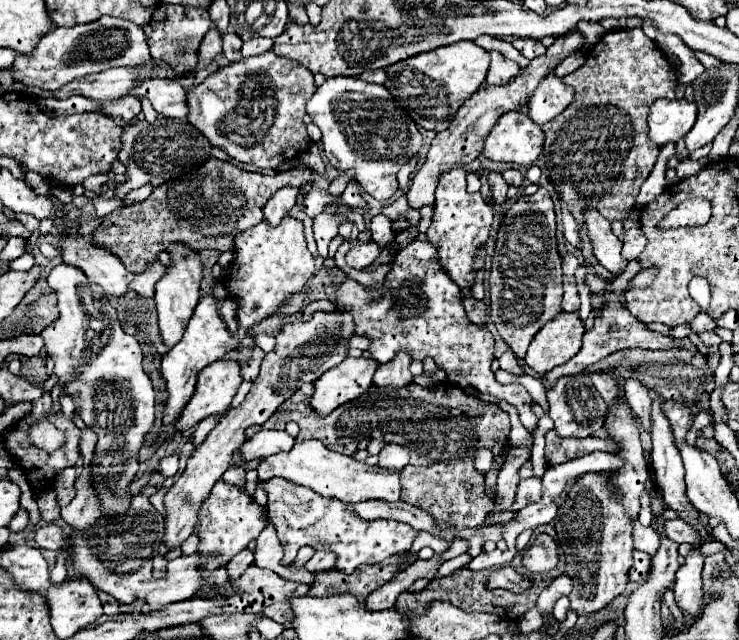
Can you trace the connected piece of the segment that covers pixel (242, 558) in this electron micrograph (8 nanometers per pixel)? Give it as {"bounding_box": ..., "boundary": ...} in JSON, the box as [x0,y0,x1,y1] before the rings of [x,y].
{"bounding_box":[226,548,254,578],"boundary":[[[246,548],[246,550],[242,550],[240,554],[236,554],[228,564],[226,564],[226,572],[228,572],[228,576],[230,578],[240,578],[242,574],[244,574],[244,570],[252,564],[252,560],[254,560],[254,554]]]}

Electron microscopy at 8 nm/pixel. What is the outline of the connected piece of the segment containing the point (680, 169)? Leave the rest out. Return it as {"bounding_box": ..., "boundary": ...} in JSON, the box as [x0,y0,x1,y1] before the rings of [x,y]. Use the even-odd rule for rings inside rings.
{"bounding_box":[676,158,702,180],"boundary":[[[688,158],[688,160],[682,160],[682,162],[676,166],[676,174],[678,174],[678,178],[682,180],[682,178],[688,178],[688,176],[698,174],[700,168],[702,168],[700,162],[694,162],[694,160]]]}

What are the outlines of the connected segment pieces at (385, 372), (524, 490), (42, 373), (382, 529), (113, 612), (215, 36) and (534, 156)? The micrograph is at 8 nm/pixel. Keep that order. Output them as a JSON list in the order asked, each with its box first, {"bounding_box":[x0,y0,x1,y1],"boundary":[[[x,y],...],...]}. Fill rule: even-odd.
[{"bounding_box":[374,354,412,388],"boundary":[[[396,354],[396,360],[380,364],[374,374],[374,384],[378,388],[402,388],[412,384],[412,374],[408,370],[412,358],[408,354]]]},{"bounding_box":[512,478,542,510],"boundary":[[[528,478],[528,480],[520,480],[518,484],[518,492],[516,492],[516,500],[512,504],[512,510],[520,510],[524,508],[528,502],[538,500],[542,494],[542,484],[538,478]]]},{"bounding_box":[22,356,46,386],"boundary":[[[40,356],[38,358],[30,358],[28,362],[24,362],[22,368],[24,368],[24,374],[28,376],[26,378],[28,382],[32,382],[34,386],[42,386],[42,380],[46,378],[46,368],[44,368],[44,362],[42,362]]]},{"bounding_box":[264,478,416,574],"boundary":[[[284,478],[266,480],[264,488],[268,492],[268,516],[276,526],[278,540],[284,548],[282,564],[292,564],[296,552],[310,544],[316,550],[332,550],[338,554],[336,568],[352,574],[360,564],[378,564],[392,554],[410,552],[410,546],[416,538],[416,530],[408,524],[396,520],[362,520],[354,514],[352,504],[340,500],[324,498],[304,486],[292,484]]]},{"bounding_box":[98,590,122,616],"boundary":[[[98,590],[98,596],[100,596],[102,604],[104,604],[104,614],[108,614],[108,616],[116,616],[120,614],[120,606],[122,606],[122,604],[120,604],[116,598],[112,598],[110,594],[100,592],[100,590]]]},{"bounding_box":[198,28,222,68],"boundary":[[[212,28],[204,36],[204,40],[200,42],[200,48],[198,48],[198,68],[204,68],[206,64],[210,64],[220,52],[222,52],[222,36],[220,36],[220,32],[216,32],[216,28]]]},{"bounding_box":[482,112,544,166],"boundary":[[[508,112],[484,140],[482,154],[496,162],[530,166],[538,160],[542,144],[544,130],[526,112]]]}]

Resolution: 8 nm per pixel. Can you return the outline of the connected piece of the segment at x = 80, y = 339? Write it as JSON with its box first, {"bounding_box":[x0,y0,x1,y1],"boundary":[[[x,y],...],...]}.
{"bounding_box":[42,262,154,516],"boundary":[[[62,262],[54,266],[54,270],[48,276],[48,286],[58,296],[60,316],[54,324],[42,330],[42,338],[44,338],[48,356],[54,360],[54,374],[58,376],[56,384],[62,388],[62,396],[70,396],[74,400],[78,416],[84,420],[88,428],[92,428],[98,434],[98,446],[92,460],[94,490],[96,490],[96,496],[102,500],[102,514],[114,516],[130,508],[128,486],[134,474],[138,472],[138,450],[144,442],[144,434],[150,430],[154,422],[154,390],[152,390],[150,378],[142,370],[140,344],[134,336],[122,330],[116,310],[110,306],[100,308],[100,310],[92,308],[92,300],[104,300],[102,290],[94,288],[94,290],[82,292],[82,284],[88,284],[86,275],[78,268],[74,270],[66,270],[66,268],[70,266]]]}

